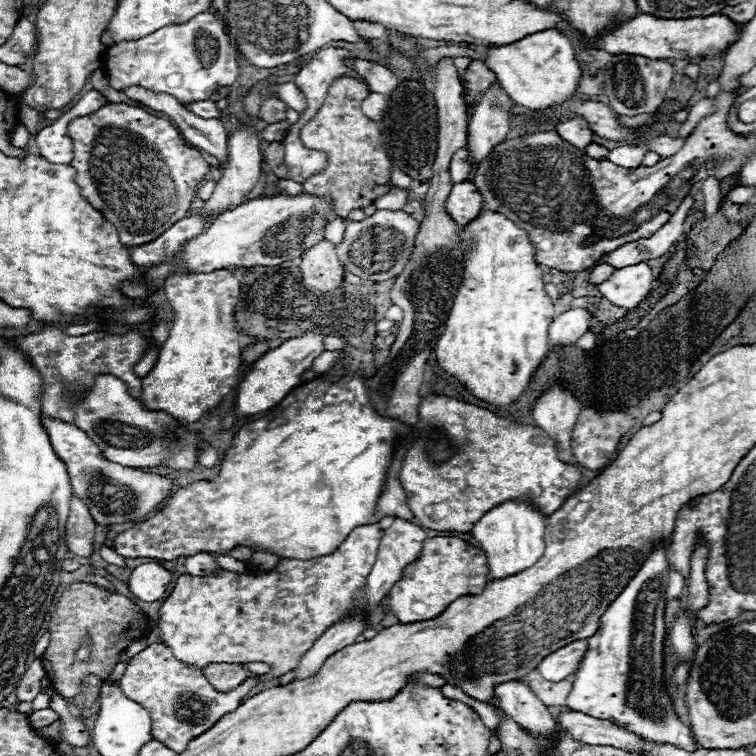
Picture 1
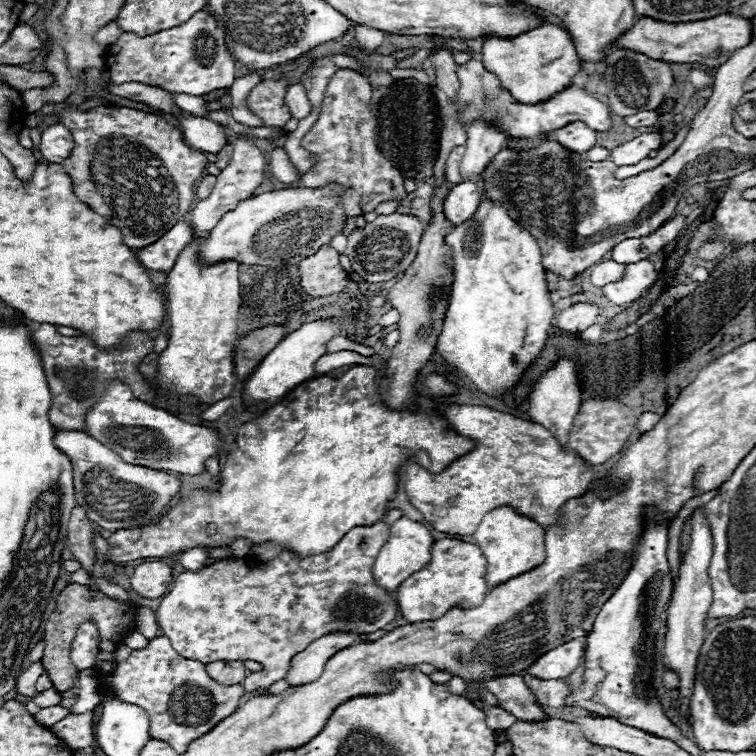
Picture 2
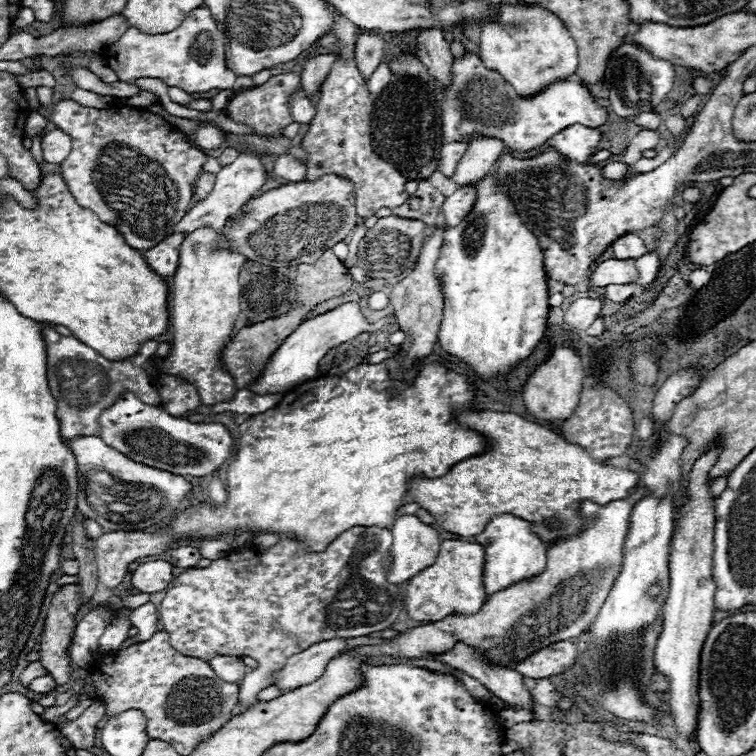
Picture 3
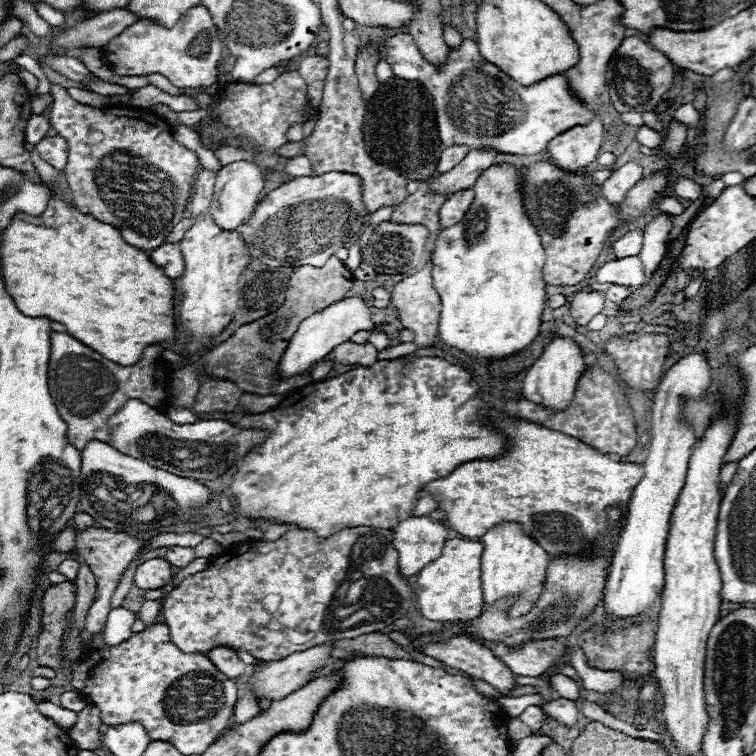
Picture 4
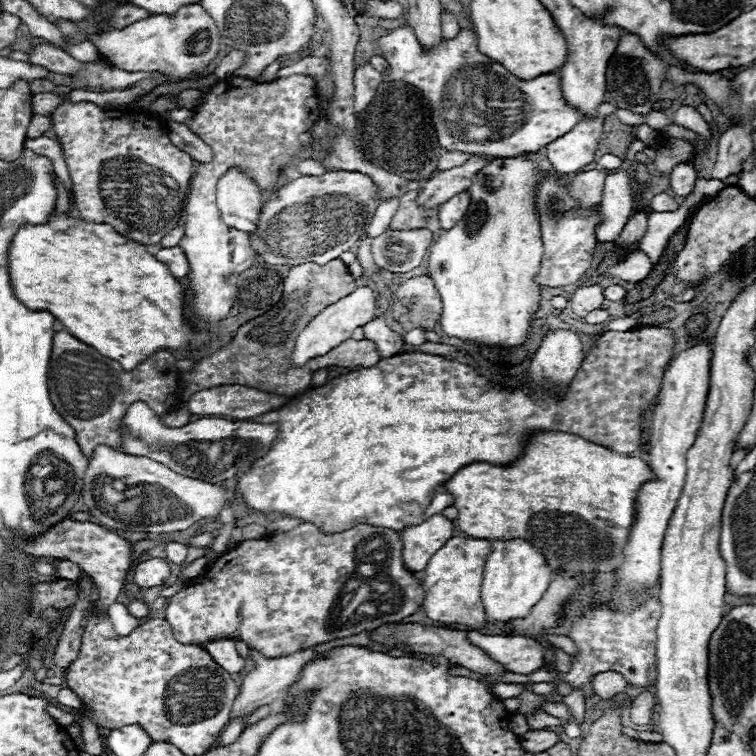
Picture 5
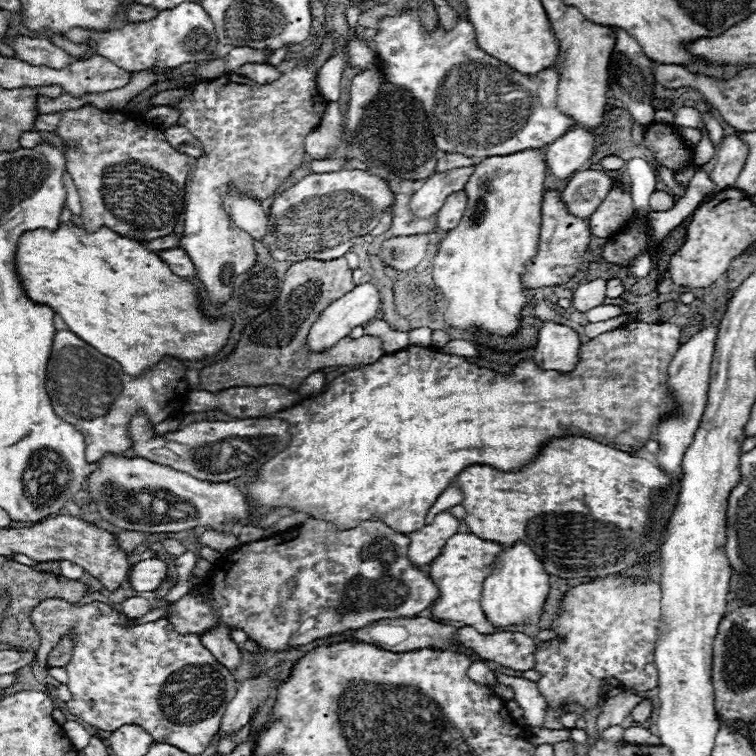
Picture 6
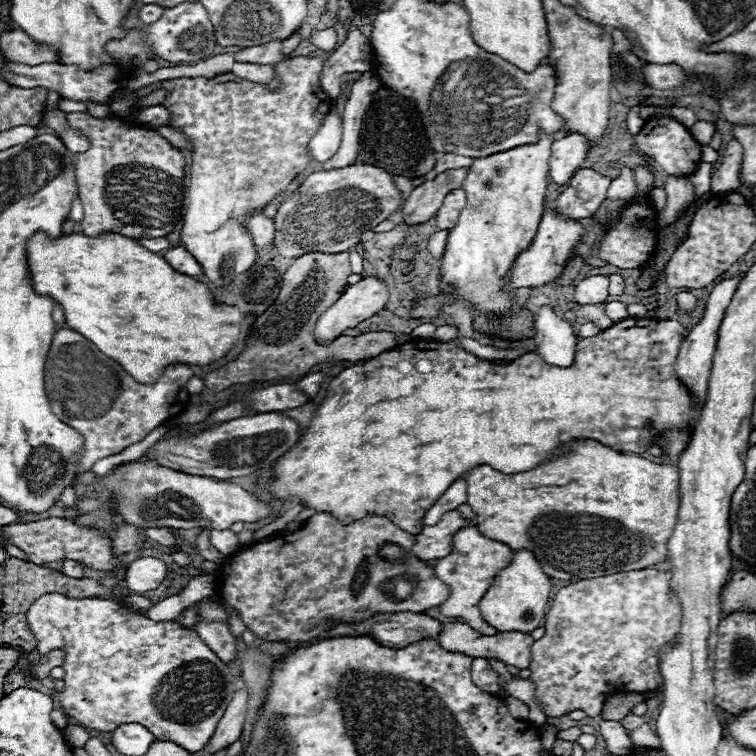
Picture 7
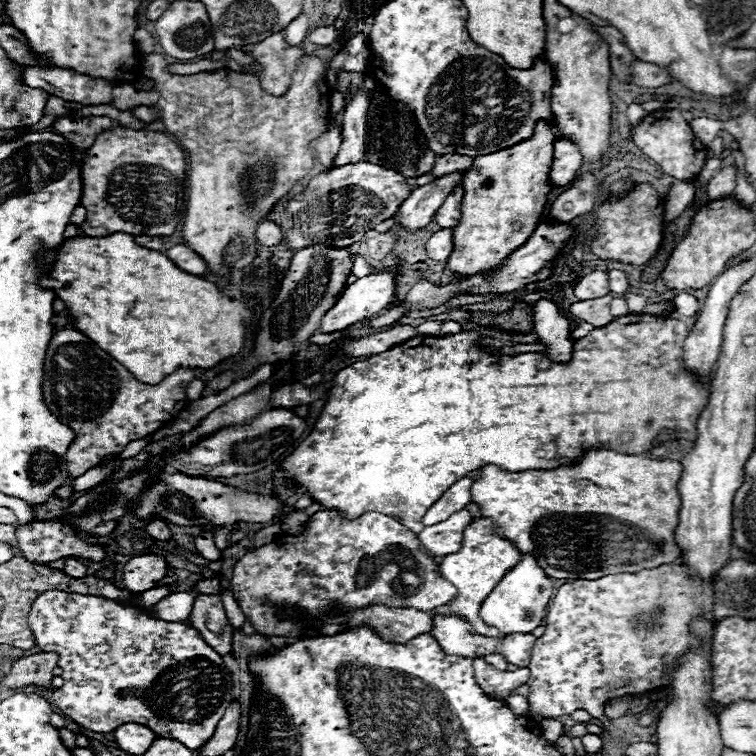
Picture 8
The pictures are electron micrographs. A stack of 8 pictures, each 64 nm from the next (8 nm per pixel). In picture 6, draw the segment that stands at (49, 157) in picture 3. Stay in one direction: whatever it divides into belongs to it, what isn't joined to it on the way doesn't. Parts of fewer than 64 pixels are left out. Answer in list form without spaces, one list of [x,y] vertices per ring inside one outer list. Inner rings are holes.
[[[26,130],[26,132],[20,134],[20,140],[18,140],[18,142],[20,142],[22,148],[34,148],[40,140],[42,140],[42,138],[40,138],[38,132],[34,132],[34,130]],[[68,174],[64,176],[64,184],[66,184],[66,190],[68,190],[66,206],[68,206],[68,210],[70,210],[74,216],[80,216],[80,212],[82,212],[82,208],[80,208],[80,196],[78,196],[76,186],[74,186],[74,182],[70,180],[70,176],[68,176]]]

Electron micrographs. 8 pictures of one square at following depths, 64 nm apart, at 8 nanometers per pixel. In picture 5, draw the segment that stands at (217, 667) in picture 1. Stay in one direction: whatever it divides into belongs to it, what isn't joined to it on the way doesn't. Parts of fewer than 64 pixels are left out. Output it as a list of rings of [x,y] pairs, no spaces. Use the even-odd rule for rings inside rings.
[[[222,638],[222,640],[210,640],[204,644],[204,648],[208,650],[208,654],[214,658],[214,662],[218,662],[226,672],[236,674],[244,668],[244,658],[236,652],[234,640]]]

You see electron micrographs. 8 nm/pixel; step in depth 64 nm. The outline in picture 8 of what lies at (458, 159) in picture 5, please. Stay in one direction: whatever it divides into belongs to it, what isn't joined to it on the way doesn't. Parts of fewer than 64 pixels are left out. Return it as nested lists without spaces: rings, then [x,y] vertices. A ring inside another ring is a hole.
[[[446,154],[446,156],[440,156],[432,168],[432,176],[434,178],[442,178],[446,174],[464,174],[466,170],[470,170],[472,166],[472,156],[462,156],[462,154]]]

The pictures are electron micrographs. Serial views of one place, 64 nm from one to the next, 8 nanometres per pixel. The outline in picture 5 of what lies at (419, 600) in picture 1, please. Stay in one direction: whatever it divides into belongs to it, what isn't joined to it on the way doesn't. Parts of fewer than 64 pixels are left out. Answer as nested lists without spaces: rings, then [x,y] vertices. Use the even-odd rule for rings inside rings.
[[[472,536],[450,538],[424,568],[422,582],[426,582],[426,602],[424,612],[430,620],[444,624],[464,624],[474,630],[486,630],[486,612],[482,608],[480,584],[484,578],[484,564],[490,554],[490,542]]]

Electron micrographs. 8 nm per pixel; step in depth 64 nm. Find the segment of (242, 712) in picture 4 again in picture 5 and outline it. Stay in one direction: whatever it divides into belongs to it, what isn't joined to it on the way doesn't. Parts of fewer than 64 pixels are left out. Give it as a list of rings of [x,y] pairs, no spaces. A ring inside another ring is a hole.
[[[238,720],[230,722],[230,724],[224,728],[224,732],[220,734],[220,746],[226,746],[226,744],[236,742],[238,736],[240,736],[240,732],[242,732],[242,726],[244,726],[244,722],[238,722]]]

